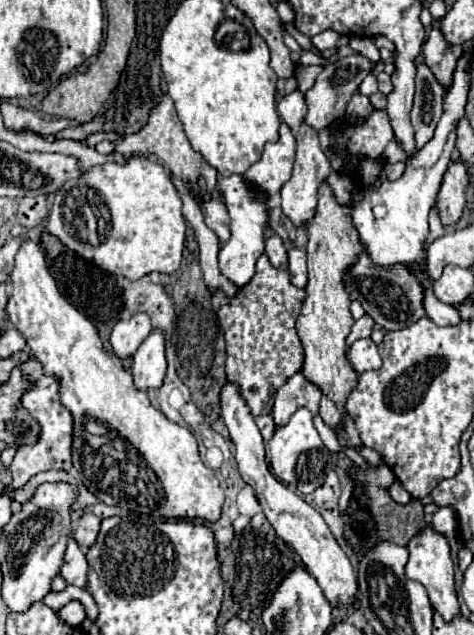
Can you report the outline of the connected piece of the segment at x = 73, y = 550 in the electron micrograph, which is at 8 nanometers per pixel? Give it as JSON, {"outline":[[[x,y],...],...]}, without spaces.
{"outline":[[[69,534],[67,538],[67,550],[65,550],[65,560],[63,566],[59,570],[59,574],[63,576],[63,580],[67,584],[85,588],[87,586],[87,562],[85,562],[85,554],[81,552],[81,548],[77,546],[75,538]]]}

